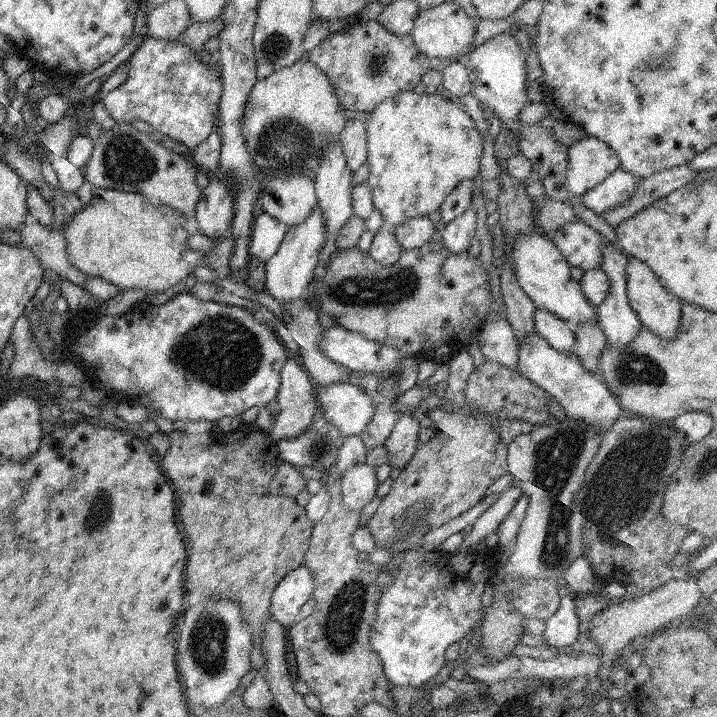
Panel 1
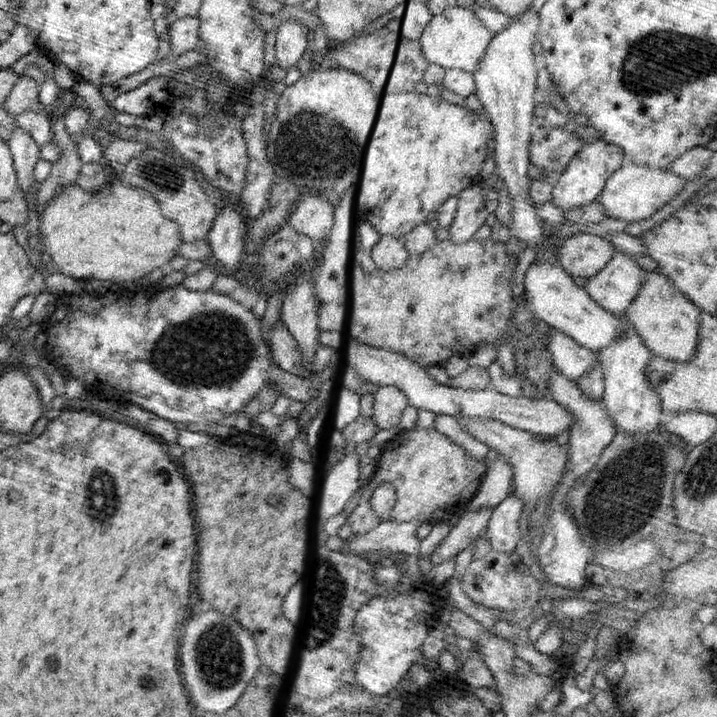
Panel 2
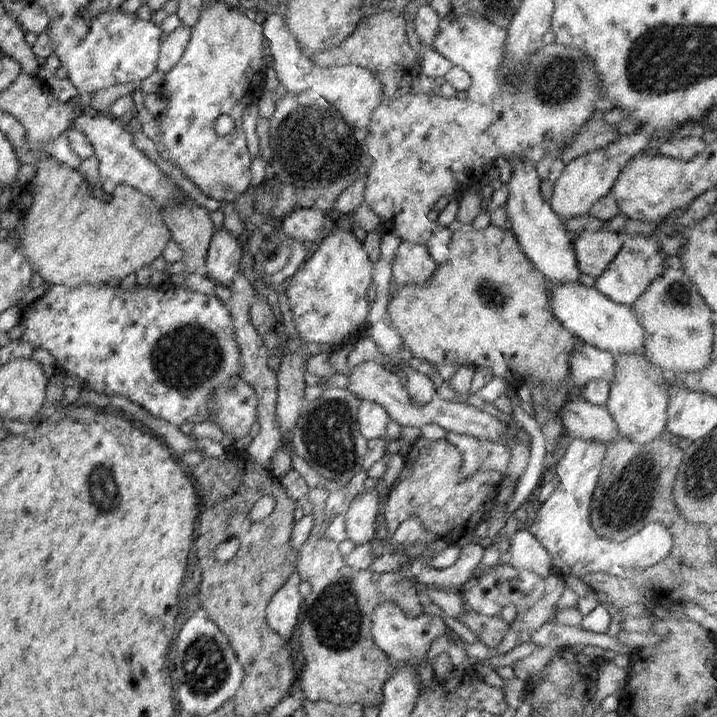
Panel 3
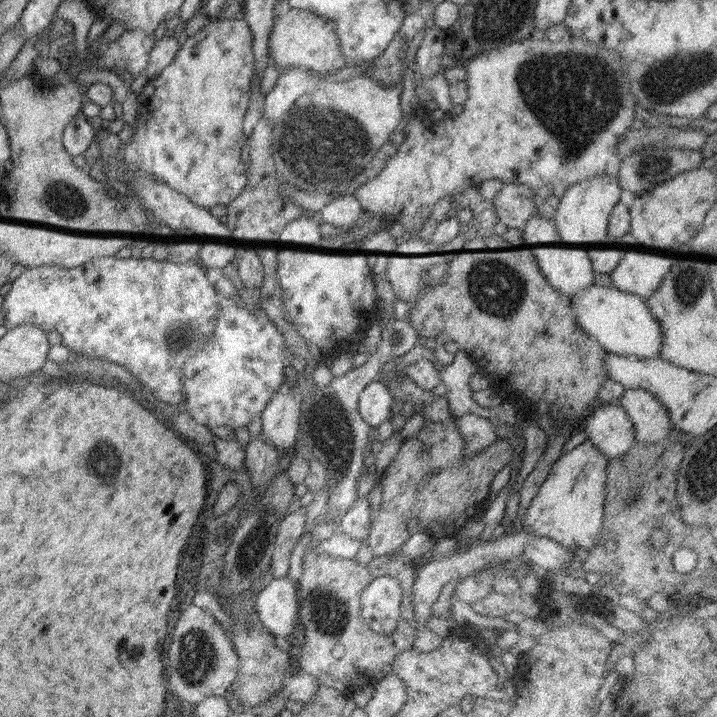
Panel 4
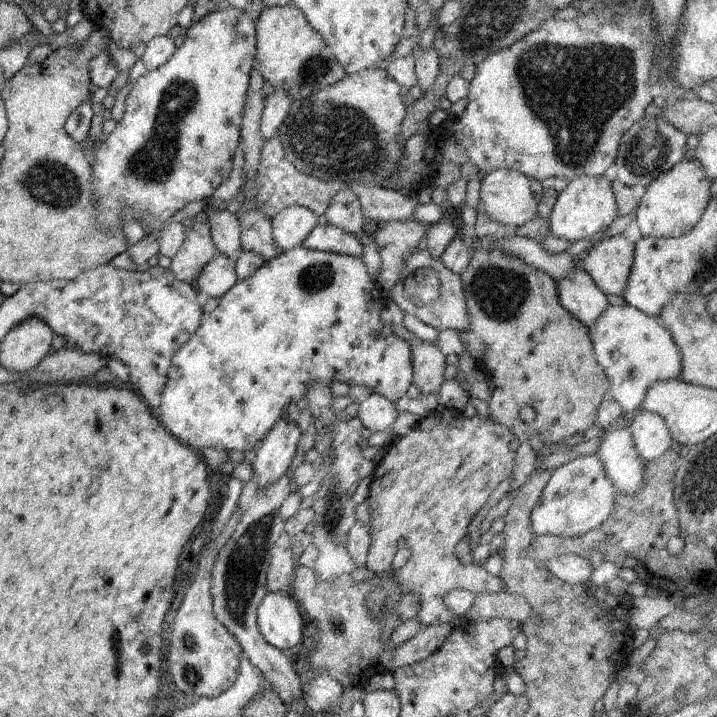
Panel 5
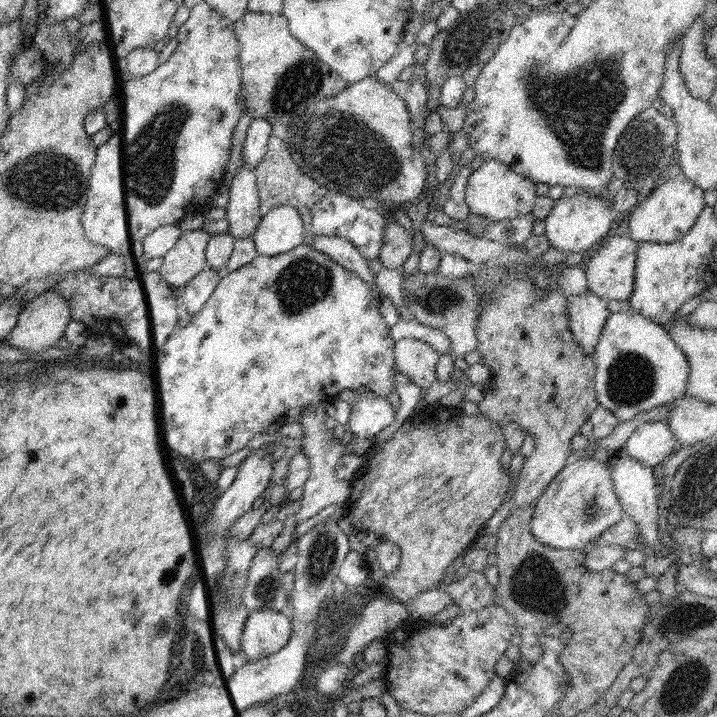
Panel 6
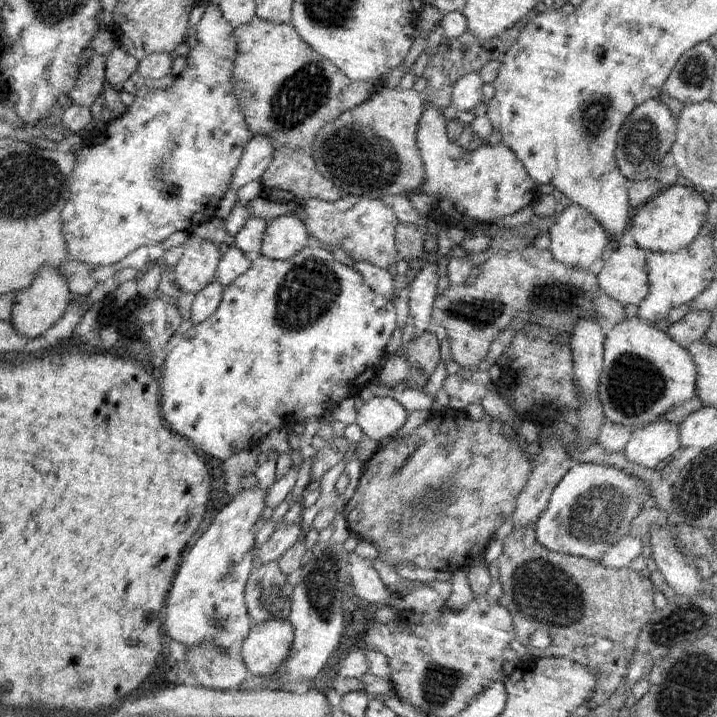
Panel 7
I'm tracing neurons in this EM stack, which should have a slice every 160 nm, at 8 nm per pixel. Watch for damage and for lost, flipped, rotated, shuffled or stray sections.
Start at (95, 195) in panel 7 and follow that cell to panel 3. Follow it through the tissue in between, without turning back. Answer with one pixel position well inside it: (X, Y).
(223, 72)

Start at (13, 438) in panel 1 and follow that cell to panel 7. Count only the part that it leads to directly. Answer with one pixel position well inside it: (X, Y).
(36, 311)

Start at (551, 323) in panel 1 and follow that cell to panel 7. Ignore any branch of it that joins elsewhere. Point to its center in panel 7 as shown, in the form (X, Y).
(708, 426)

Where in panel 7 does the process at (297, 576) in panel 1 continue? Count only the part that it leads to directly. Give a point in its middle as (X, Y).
(267, 649)

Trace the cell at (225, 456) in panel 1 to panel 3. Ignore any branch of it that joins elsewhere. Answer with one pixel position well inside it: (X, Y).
(235, 593)

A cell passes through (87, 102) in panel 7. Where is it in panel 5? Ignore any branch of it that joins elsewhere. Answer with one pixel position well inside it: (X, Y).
(33, 220)

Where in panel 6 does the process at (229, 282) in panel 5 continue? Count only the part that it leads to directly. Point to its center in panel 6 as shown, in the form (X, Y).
(197, 292)

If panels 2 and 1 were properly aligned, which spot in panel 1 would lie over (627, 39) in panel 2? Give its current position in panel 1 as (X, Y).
(629, 35)

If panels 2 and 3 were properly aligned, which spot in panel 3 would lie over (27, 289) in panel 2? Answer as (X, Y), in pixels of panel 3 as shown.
(28, 294)

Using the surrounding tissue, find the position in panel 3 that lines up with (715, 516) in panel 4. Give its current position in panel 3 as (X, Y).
(711, 516)

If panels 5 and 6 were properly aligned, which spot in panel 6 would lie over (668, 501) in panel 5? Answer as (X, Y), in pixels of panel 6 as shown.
(665, 502)

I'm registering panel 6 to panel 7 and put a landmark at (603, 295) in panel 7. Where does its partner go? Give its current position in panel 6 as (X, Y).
(601, 295)

